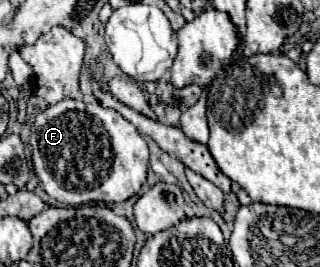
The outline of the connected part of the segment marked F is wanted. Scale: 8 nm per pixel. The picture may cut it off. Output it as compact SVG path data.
M63 99L57 105L47 107L35 115L31 127L29 149L33 159L33 169L39 179L39 185L59 203L69 207L81 207L89 203L115 205L123 203L133 195L139 195L149 167L149 149L141 133L133 123L121 117L115 109L107 109L99 103L83 103L73 99Z

